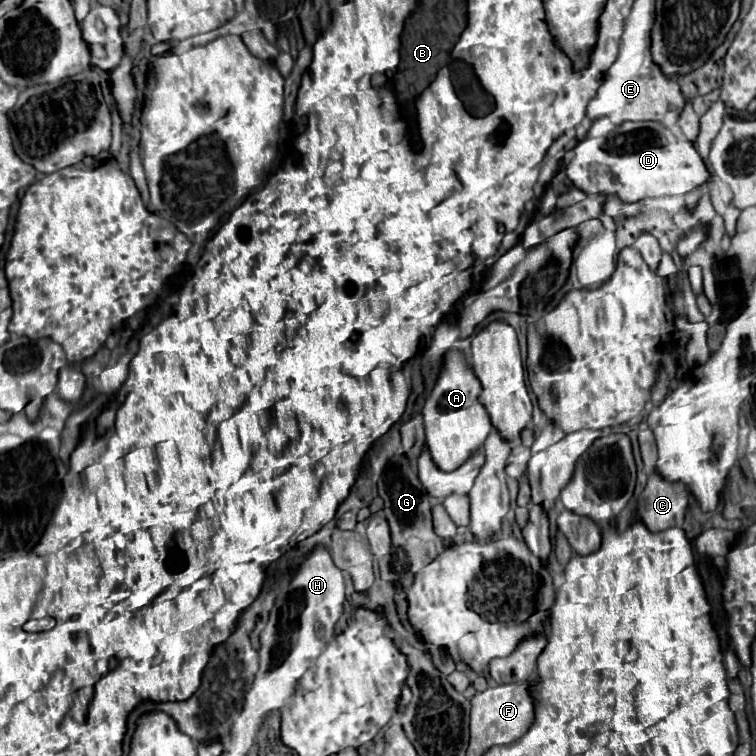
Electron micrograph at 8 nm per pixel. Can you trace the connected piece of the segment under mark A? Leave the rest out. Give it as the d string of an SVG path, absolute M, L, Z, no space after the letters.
M449 350L445 354L445 366L439 374L439 380L423 406L427 448L435 466L443 472L453 472L465 464L467 458L485 444L487 436L493 430L485 408L477 402L479 392L481 384L473 370L467 366L463 354L459 350Z

